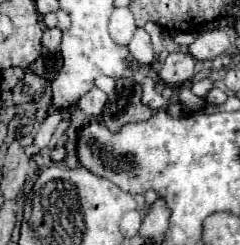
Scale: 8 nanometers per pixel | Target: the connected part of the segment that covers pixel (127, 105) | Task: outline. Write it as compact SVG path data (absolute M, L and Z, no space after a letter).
M121 79L117 81L117 89L109 95L101 119L109 131L117 133L123 125L145 121L151 115L153 109L141 103L141 85L129 79Z

